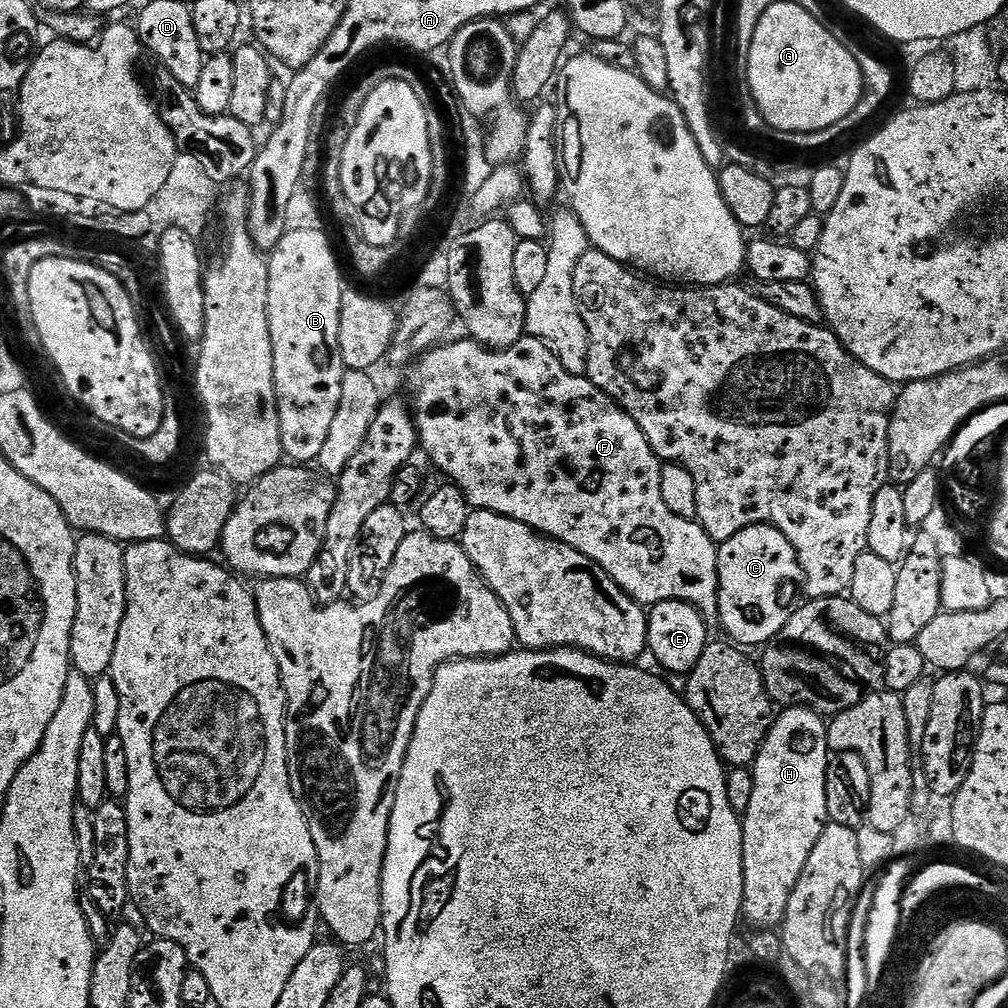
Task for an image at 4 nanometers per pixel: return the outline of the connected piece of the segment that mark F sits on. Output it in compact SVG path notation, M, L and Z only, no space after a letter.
M525 334L518 342L514 342L514 346L497 352L491 348L484 348L477 340L463 339L449 339L435 348L428 349L411 365L412 373L408 376L408 388L412 391L410 411L416 422L418 444L422 452L432 459L433 466L438 471L445 472L448 475L445 477L462 490L473 509L481 508L494 514L502 514L506 518L514 518L530 526L535 532L554 540L561 540L566 546L586 554L586 558L602 566L602 570L610 574L614 583L640 604L651 606L671 600L686 602L693 604L701 612L708 625L715 625L720 618L717 541L711 540L696 520L678 518L678 514L674 514L670 506L662 502L662 462L654 454L650 442L646 442L646 434L638 430L638 422L634 422L634 418L623 412L605 392L598 390L598 386L594 386L594 382L588 379L587 375L570 374L566 366L562 366L562 362L558 362L558 358L554 358L554 354L538 338Z

